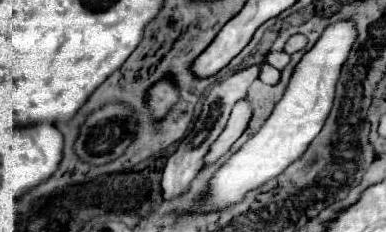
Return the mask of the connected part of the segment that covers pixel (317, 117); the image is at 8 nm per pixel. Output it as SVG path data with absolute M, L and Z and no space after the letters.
M336 22L324 30L320 40L294 68L290 84L276 104L274 112L260 128L260 132L250 138L210 180L210 198L202 210L216 210L240 202L246 192L262 186L264 182L278 176L286 166L298 160L310 142L320 134L324 120L332 108L334 86L344 60L356 40L356 28L352 22Z

